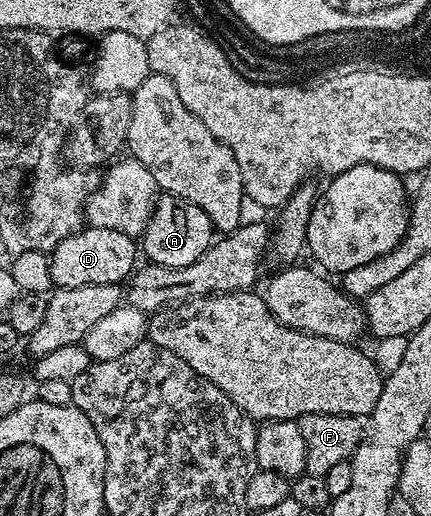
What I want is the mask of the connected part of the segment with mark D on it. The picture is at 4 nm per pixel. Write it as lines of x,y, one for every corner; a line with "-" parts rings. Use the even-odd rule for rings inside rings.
86,226
65,236
49,253
50,283
54,288
93,284
121,285
135,271
134,259
139,259
139,256
140,248
135,237
120,234
120,230

